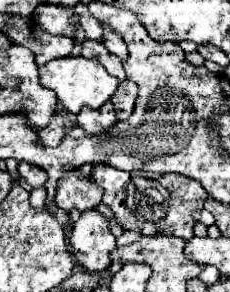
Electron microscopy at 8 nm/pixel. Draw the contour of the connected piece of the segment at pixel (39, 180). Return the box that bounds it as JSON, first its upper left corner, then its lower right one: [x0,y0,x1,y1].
[18,164,48,188]

